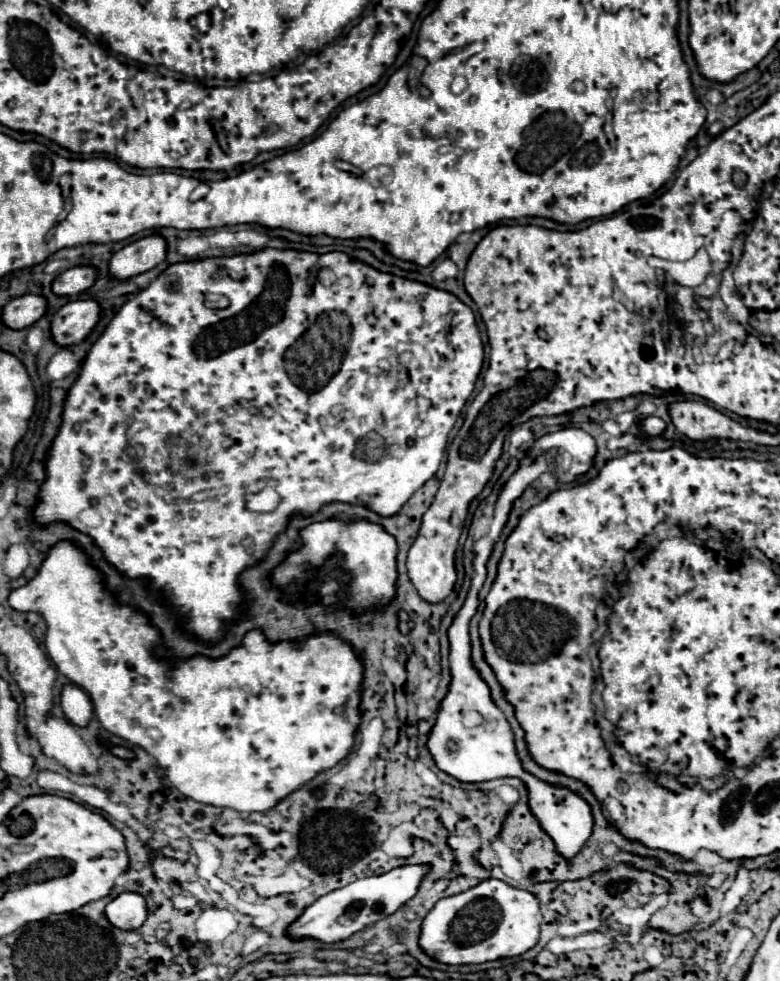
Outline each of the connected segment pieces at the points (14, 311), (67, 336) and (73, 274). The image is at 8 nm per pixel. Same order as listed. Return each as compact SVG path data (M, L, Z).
M26 294L26 296L10 300L4 306L2 320L6 326L14 330L22 330L22 328L32 326L36 320L40 320L46 314L46 310L48 310L48 302L44 296Z
M74 300L62 306L52 318L52 336L60 346L80 344L98 324L100 306L96 300Z
M74 266L66 272L62 272L54 284L52 290L58 296L76 296L84 290L88 290L98 278L98 268L96 266Z

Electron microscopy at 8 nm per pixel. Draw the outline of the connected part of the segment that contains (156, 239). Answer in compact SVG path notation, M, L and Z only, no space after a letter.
M152 234L118 250L110 260L110 274L114 278L134 278L158 266L164 258L166 240L160 234Z

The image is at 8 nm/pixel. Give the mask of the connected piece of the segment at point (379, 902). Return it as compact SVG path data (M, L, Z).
M406 864L406 866L392 868L390 872L380 874L380 876L356 880L344 888L338 888L338 890L318 898L288 928L288 934L292 938L316 938L316 940L322 940L326 944L346 940L354 932L394 914L400 906L404 906L418 892L418 886L428 872L430 872L428 864Z

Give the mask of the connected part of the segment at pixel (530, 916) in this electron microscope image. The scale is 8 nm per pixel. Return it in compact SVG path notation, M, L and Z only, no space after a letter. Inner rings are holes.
M488 878L466 892L438 900L422 922L420 946L444 964L480 964L524 954L536 946L540 926L542 914L532 892L514 888L498 878Z

